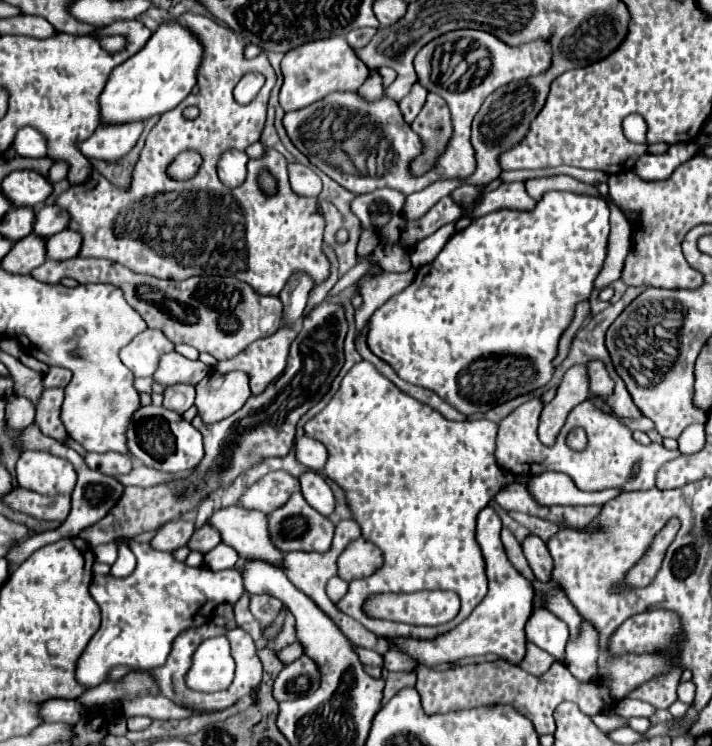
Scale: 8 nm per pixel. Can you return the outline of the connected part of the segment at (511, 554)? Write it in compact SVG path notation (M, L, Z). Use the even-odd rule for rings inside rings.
M503 528L503 532L501 532L501 540L503 540L503 546L505 546L505 552L507 552L507 558L511 560L511 564L527 578L527 580L535 580L535 576L533 576L533 572L531 572L531 568L529 568L529 564L527 564L527 560L525 560L525 556L523 556L523 550L521 550L521 544L515 540L515 536L507 530L507 528Z

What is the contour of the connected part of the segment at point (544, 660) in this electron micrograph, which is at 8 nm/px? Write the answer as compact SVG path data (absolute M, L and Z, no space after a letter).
M527 642L527 656L525 656L525 660L521 662L521 668L523 668L523 670L527 670L529 674L539 676L539 674L547 672L547 668L549 668L553 662L555 662L555 658L553 658L551 654L547 654L545 650L537 648L533 642Z

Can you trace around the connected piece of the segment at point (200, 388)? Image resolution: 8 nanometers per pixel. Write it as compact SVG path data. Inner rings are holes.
M211 372L195 386L195 390L195 408L203 424L215 424L231 416L251 396L249 378L243 372Z

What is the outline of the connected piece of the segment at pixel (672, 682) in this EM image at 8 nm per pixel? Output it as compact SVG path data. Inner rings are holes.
M673 670L671 674L663 678L655 678L651 682L645 682L641 688L631 694L631 698L639 698L643 702L649 702L655 708L669 708L677 702L677 686L679 686L681 672Z

